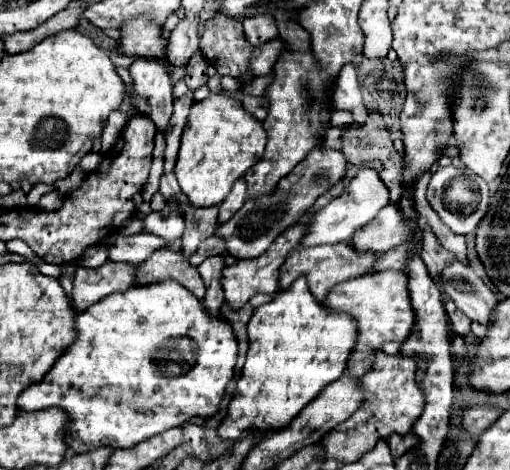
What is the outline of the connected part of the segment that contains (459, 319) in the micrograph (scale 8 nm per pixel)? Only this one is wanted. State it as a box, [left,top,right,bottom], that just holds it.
[444,301,470,337]

